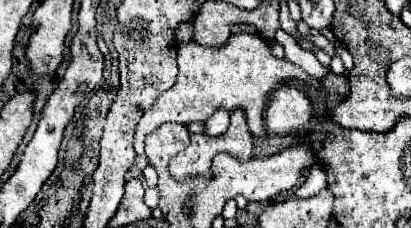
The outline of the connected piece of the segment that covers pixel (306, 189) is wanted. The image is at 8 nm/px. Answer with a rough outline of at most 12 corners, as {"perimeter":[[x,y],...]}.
{"perimeter":[[315,163],[297,189],[297,197],[313,197],[327,187],[327,175]]}

